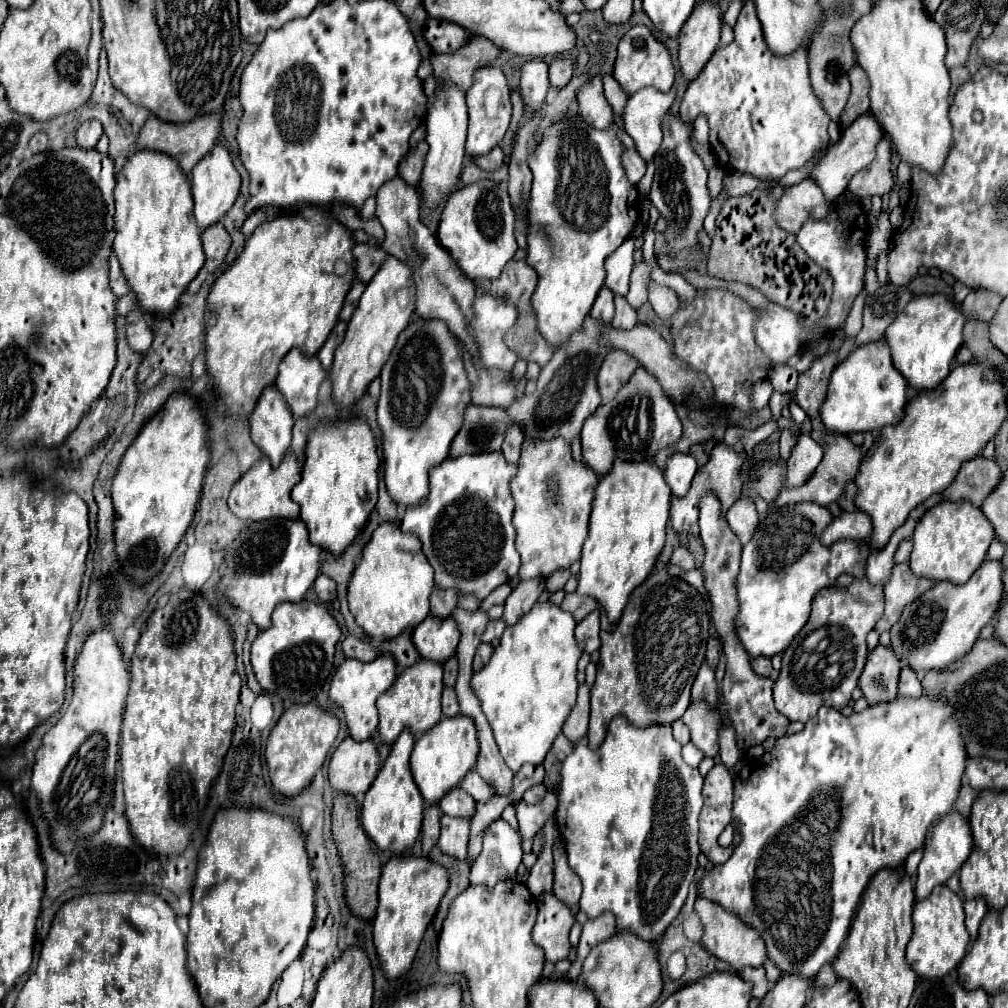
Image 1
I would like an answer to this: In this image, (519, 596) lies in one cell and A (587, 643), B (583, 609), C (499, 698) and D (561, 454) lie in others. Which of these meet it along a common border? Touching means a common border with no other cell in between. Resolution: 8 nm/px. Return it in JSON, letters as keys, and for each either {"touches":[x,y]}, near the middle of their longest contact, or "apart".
{"A":"apart","B":"apart","C":{"touches":[522,615]},"D":{"touches":[532,578]}}

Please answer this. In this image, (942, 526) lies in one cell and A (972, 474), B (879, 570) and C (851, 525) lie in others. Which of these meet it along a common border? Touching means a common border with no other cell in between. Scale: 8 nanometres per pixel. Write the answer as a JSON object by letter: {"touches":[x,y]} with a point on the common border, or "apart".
{"A":{"touches":[962,499]},"B":{"touches":[913,530]},"C":"apart"}

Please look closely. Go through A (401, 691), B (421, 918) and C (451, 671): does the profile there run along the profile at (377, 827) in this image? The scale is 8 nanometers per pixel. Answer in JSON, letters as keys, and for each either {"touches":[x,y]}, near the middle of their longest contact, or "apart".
{"A":{"touches":[400,735]},"B":{"touches":[402,853]},"C":"apart"}

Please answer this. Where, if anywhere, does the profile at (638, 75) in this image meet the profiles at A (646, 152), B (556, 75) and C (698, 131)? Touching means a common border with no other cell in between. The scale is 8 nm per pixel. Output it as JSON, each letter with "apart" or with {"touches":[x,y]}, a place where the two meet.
{"A":{"touches":[651,87]},"B":"apart","C":"apart"}

